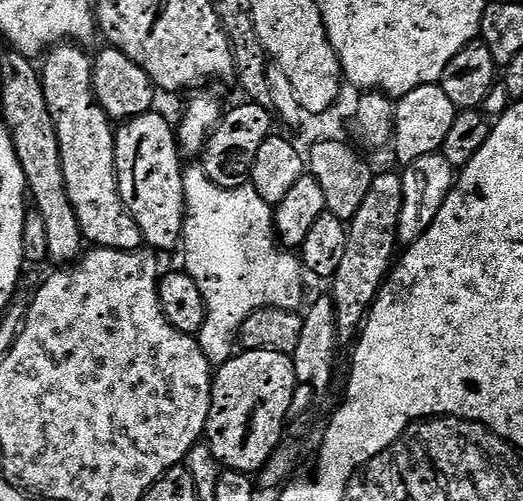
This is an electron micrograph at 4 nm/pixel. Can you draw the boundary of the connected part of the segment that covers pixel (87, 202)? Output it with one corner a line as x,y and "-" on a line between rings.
76,43
55,45
45,54
43,58
45,66
42,64
39,69
47,107
51,111
51,119
55,119
55,131
59,135
59,151
63,159
63,179
67,183
67,195
71,199
71,207
75,207
81,236
90,246
119,251
138,250
143,245
141,232
135,219
131,219
117,186
115,125
95,99
93,63
90,54
87,55
85,52
86,50

